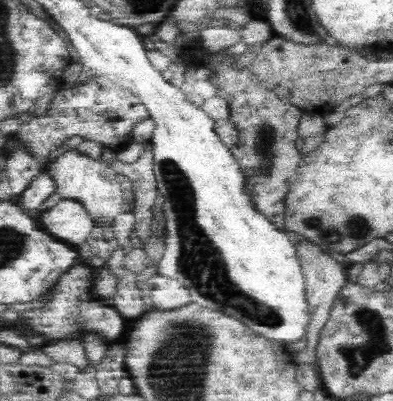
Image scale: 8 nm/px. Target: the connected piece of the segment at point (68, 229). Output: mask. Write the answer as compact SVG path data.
M62 200L57 206L42 212L38 222L46 234L74 249L86 242L93 227L93 220L84 207L70 200Z

